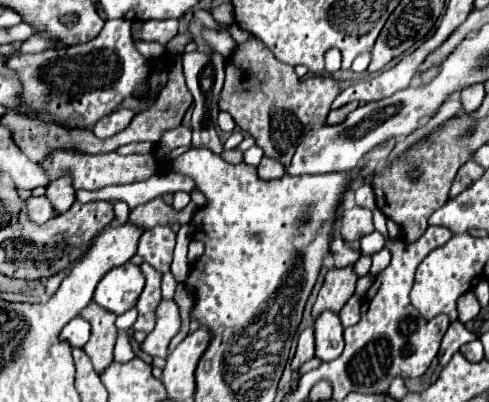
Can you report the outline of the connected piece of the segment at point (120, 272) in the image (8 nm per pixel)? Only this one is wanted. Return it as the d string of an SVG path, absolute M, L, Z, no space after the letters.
M125 262L123 266L109 270L101 278L101 282L95 288L93 302L97 302L101 308L113 314L123 314L135 306L143 286L145 280L141 270L131 262Z

